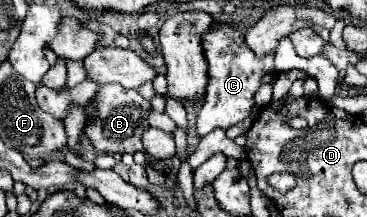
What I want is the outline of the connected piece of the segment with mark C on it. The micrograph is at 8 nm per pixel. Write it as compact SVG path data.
M228 25L212 27L202 37L202 47L208 63L208 93L206 101L198 113L196 121L196 135L204 137L214 129L230 129L242 119L248 117L252 105L254 105L254 93L258 91L264 77L274 77L278 71L274 69L274 51L266 59L256 59L256 55L244 45L244 29L232 29Z

